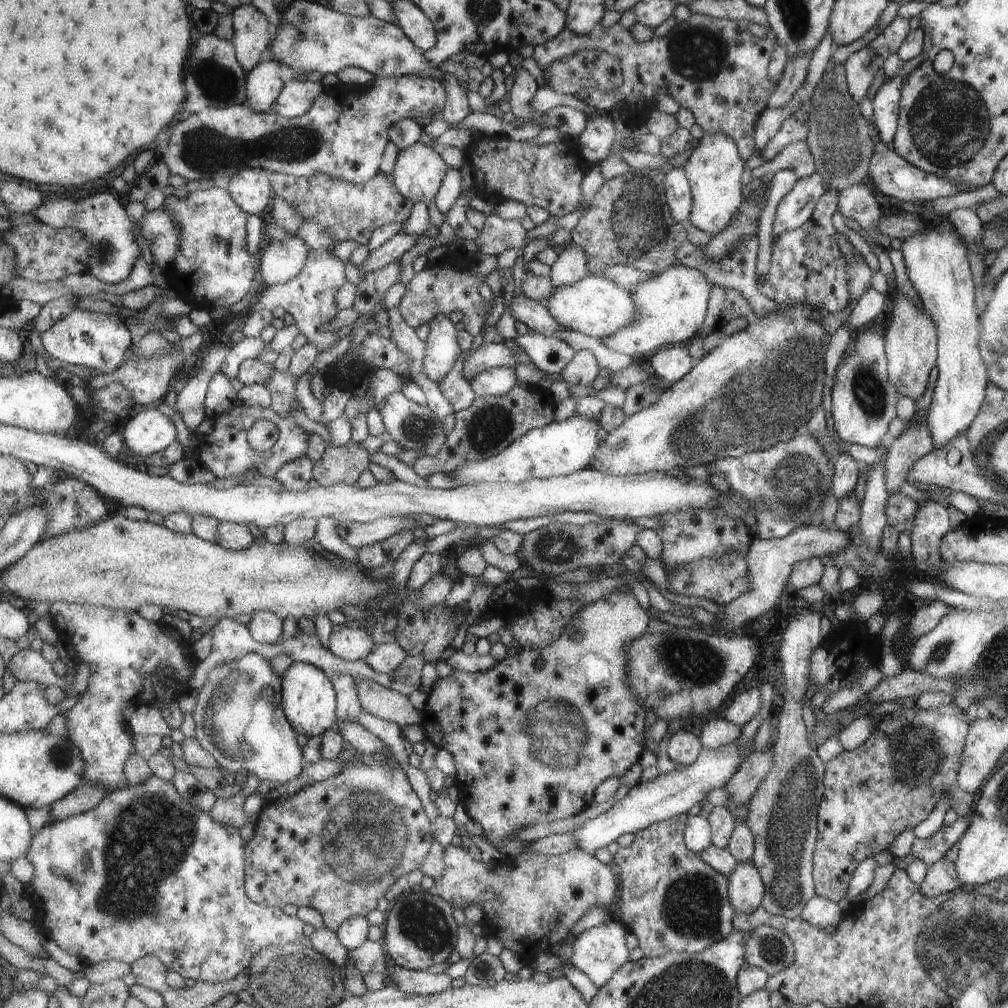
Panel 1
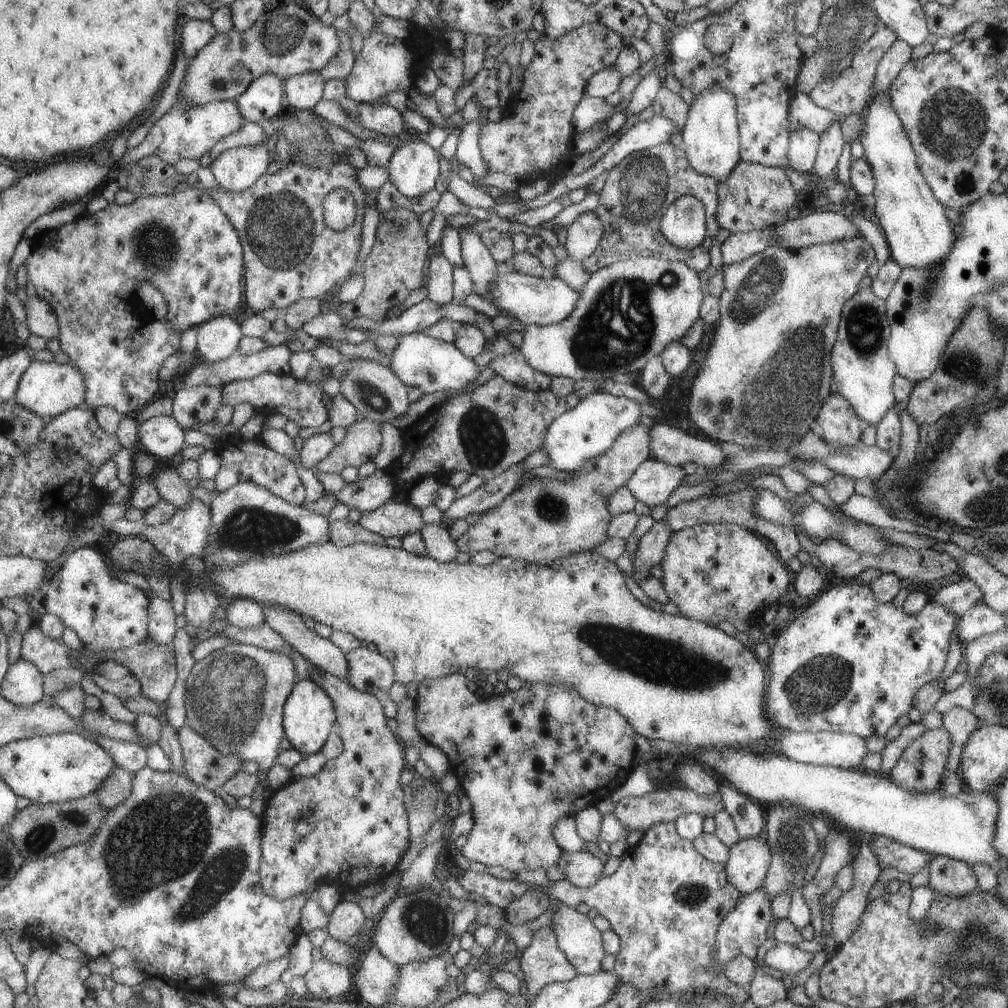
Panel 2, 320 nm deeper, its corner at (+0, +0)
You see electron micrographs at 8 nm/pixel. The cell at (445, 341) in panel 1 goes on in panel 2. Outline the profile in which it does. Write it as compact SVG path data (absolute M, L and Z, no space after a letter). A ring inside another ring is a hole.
M441 253L430 256L429 281L427 282L427 298L438 305L446 305L454 299L454 266Z

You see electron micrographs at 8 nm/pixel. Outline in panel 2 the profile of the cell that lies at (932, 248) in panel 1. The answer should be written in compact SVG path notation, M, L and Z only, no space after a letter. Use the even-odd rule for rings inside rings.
M886 90L876 92L869 98L860 112L862 127L858 136L859 142L861 142L863 147L862 158L871 167L874 178L872 193L875 199L874 214L877 218L878 227L886 238L890 252L889 258L897 262L901 268L923 268L929 265L940 266L954 243L951 222L945 216L946 208L941 206L941 202L931 192L930 185L927 184L927 180L918 168L917 156L905 128L903 128L902 121L896 115L892 106L889 103L885 104L887 100L889 100L889 96Z

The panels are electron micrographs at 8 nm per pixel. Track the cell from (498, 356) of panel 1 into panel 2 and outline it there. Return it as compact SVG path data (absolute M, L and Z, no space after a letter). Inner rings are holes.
M657 257L621 259L588 276L571 316L554 325L526 325L520 348L532 367L553 377L597 381L625 372L640 372L669 342L683 338L699 316L701 298L703 292L697 273L684 262L663 261Z

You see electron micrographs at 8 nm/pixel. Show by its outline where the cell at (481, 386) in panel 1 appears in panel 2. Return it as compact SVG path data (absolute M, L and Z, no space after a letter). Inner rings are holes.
M423 333L404 334L398 339L391 354L390 367L395 374L409 387L419 387L424 393L441 392L441 390L461 390L467 388L477 376L483 366L473 362L455 346Z

